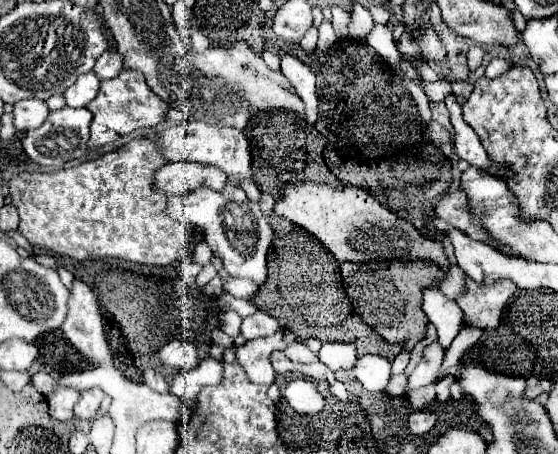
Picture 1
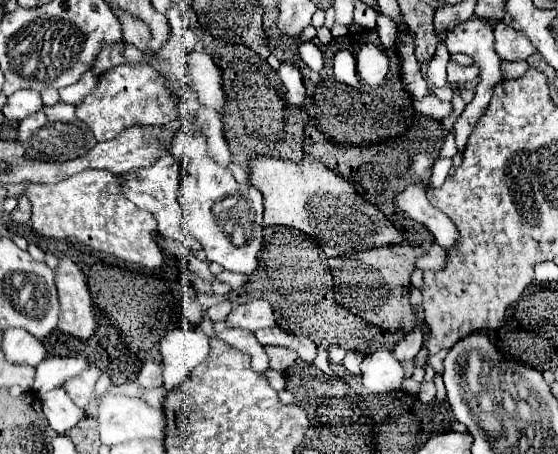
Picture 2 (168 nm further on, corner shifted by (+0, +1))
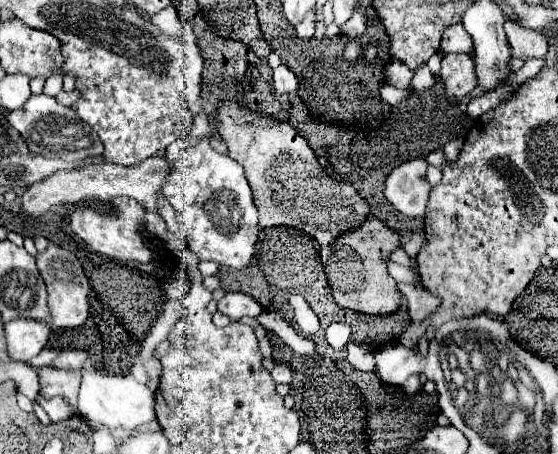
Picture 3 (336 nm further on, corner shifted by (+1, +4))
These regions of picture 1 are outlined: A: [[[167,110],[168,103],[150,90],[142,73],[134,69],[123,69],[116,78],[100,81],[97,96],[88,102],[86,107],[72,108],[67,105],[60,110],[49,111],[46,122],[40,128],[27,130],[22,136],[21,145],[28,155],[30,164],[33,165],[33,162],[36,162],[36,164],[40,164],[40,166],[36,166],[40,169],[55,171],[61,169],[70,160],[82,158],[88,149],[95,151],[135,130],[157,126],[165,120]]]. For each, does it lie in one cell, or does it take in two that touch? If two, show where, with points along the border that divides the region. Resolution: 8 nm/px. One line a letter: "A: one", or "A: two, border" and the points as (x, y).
A: two, border (84, 107), (92, 114), (86, 143), (88, 148)

